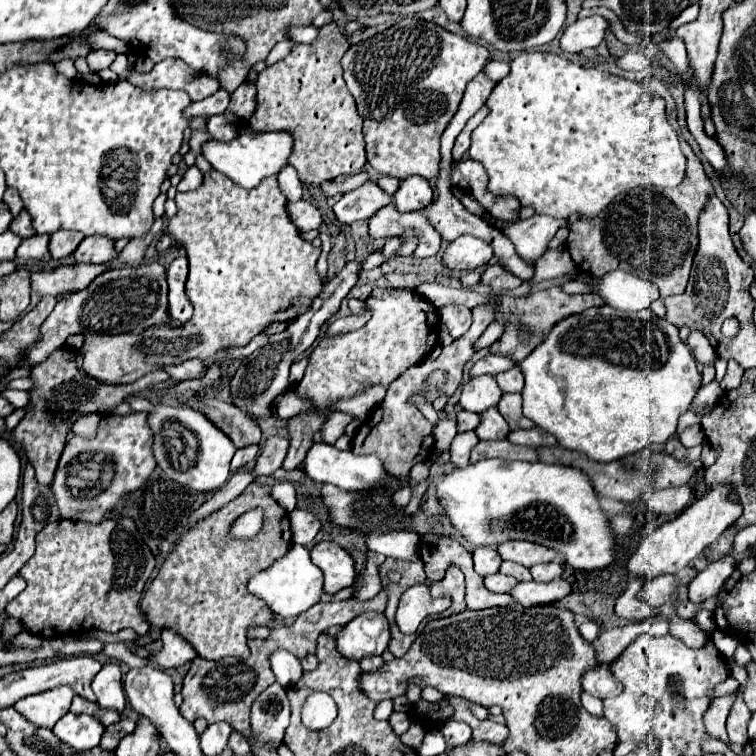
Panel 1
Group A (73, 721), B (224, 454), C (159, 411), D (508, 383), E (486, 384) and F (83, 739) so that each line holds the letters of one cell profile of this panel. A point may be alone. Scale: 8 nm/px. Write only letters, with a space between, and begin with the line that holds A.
A F
B C
D
E

